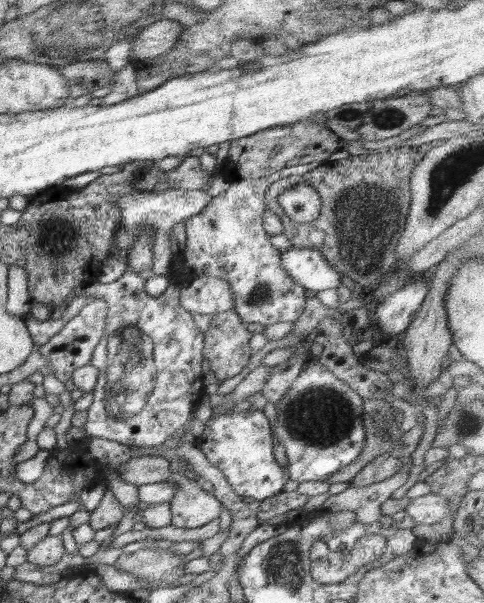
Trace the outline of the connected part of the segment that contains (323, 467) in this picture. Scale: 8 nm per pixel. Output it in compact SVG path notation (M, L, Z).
M314 358L308 360L291 388L275 404L278 413L272 432L278 438L278 442L284 446L290 479L299 483L327 481L342 466L354 462L360 456L366 444L366 431L362 427L362 404L364 404L364 399L346 382L336 377L328 367Z

